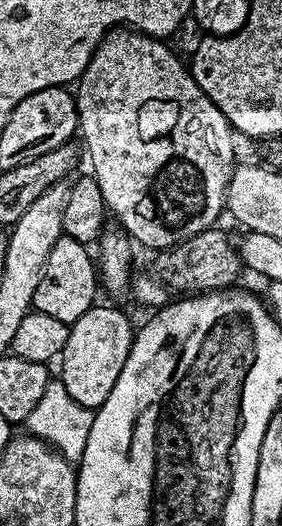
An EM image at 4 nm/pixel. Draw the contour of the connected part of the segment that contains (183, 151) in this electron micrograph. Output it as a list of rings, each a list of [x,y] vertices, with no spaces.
[[[113,30],[109,32],[103,42],[94,50],[86,70],[79,78],[78,87],[80,89],[75,89],[74,92],[76,113],[80,115],[78,132],[81,137],[84,135],[82,148],[86,153],[86,160],[92,163],[90,172],[98,182],[98,190],[102,190],[104,207],[111,215],[113,212],[120,219],[121,225],[119,224],[119,227],[137,245],[145,244],[146,247],[152,248],[151,250],[173,248],[174,245],[181,244],[184,240],[189,240],[198,234],[209,231],[215,225],[212,223],[219,218],[220,212],[222,216],[225,211],[226,190],[232,177],[232,170],[238,163],[238,157],[236,157],[237,137],[234,135],[232,123],[224,117],[222,110],[218,110],[218,106],[214,106],[214,102],[210,102],[210,98],[206,98],[206,94],[202,94],[198,82],[194,82],[189,65],[185,61],[183,64],[164,44],[167,43],[163,39],[146,36],[143,32],[135,30]]]

